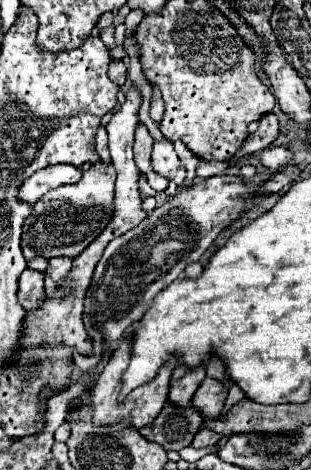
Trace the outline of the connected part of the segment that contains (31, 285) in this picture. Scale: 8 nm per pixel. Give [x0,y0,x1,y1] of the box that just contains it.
[19,268,45,314]

